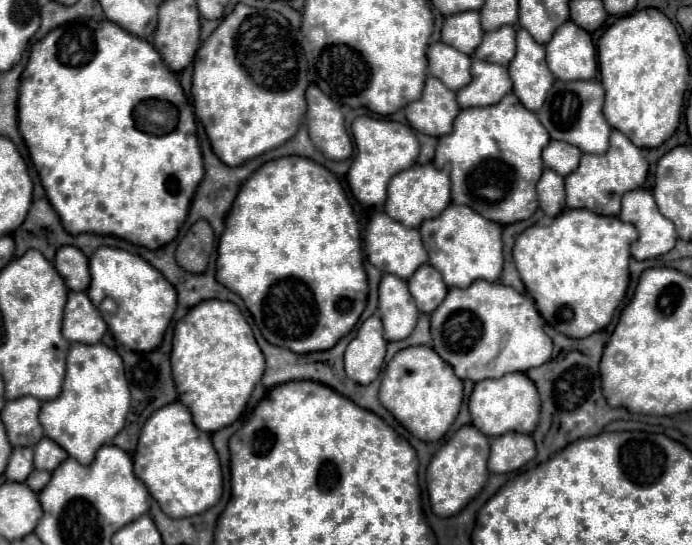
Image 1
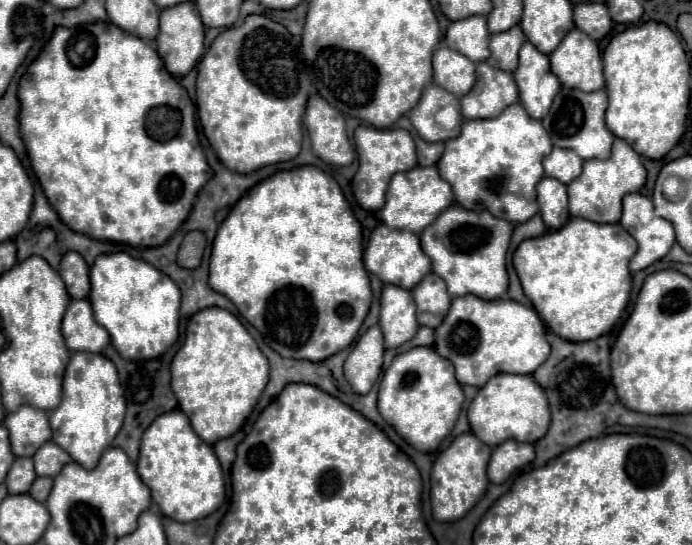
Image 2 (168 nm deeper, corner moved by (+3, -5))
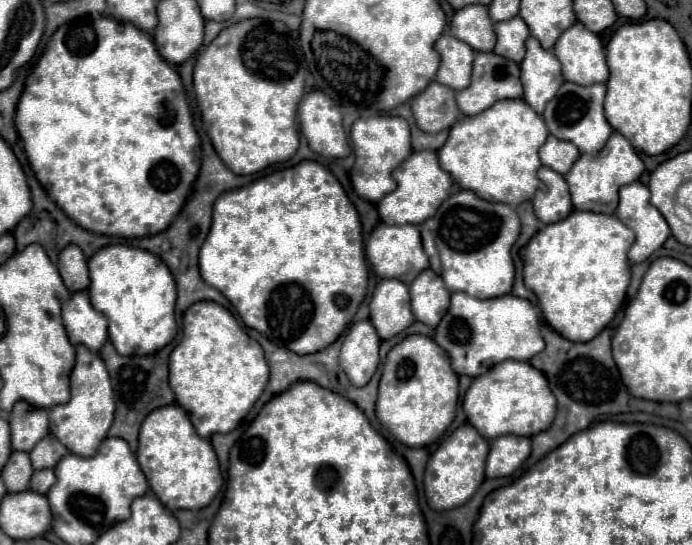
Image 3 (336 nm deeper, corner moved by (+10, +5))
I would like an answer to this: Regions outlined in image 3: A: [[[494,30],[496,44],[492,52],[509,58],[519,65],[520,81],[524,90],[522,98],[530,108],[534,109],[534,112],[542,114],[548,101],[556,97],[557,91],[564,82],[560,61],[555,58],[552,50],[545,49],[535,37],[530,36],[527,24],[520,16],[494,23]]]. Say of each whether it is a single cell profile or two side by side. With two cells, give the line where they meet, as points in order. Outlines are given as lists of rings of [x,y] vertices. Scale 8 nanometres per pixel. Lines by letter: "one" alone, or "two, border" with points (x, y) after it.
A: two, border (530, 36), (524, 42), (524, 56), (517, 63)

